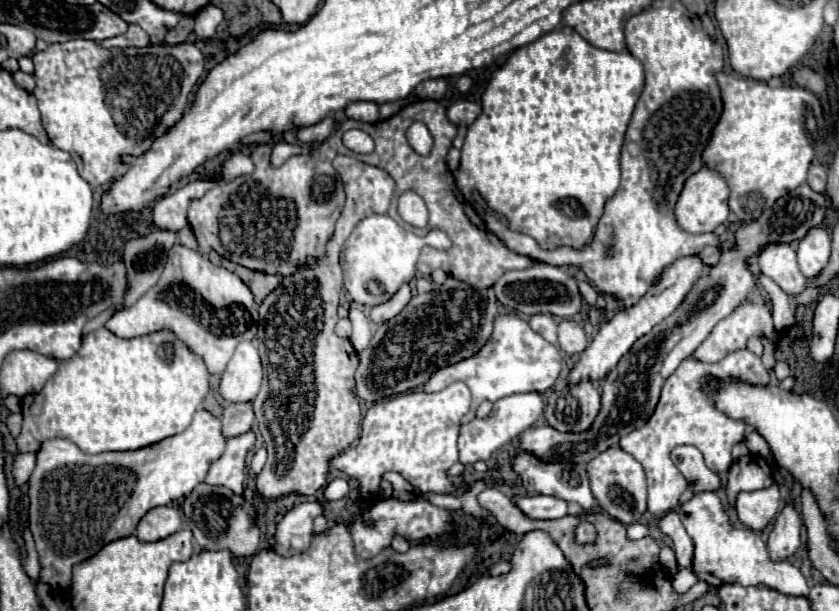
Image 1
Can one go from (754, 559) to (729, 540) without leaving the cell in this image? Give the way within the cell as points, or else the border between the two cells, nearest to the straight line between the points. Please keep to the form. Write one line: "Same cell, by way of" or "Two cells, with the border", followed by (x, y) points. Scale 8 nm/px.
Same cell, by way of (741, 552)

